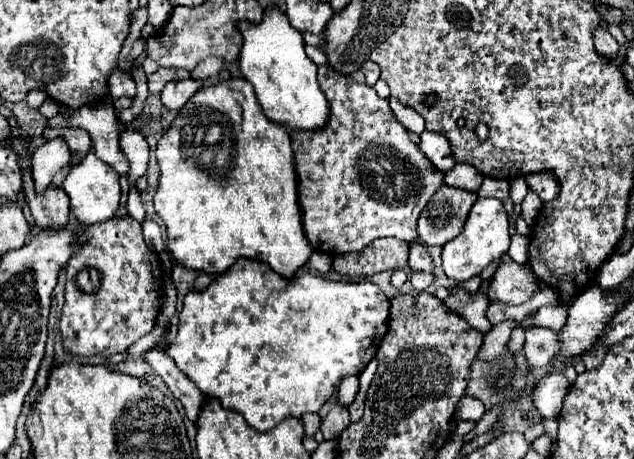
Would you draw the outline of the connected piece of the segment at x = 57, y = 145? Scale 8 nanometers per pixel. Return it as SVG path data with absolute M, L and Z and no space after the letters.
M52 138L44 146L32 150L30 166L32 166L36 190L46 190L52 182L52 176L62 168L70 168L70 162L72 162L72 154L62 138Z

